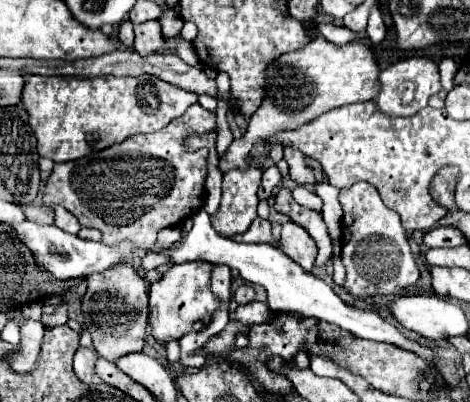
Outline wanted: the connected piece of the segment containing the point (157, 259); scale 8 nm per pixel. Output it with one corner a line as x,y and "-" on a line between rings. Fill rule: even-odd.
148,251
146,256
143,258
141,266
147,271
156,269
161,265
166,265
170,263
169,257
165,253
154,253

